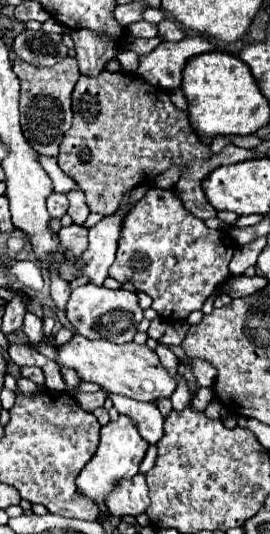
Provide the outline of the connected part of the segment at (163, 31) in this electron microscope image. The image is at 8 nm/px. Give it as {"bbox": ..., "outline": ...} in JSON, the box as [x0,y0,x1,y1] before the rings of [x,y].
{"bbox":[158,19,184,41],"outline":[[[164,19],[160,25],[158,25],[158,35],[164,37],[166,41],[180,41],[184,39],[184,31],[178,27],[178,23],[170,21],[170,19]]]}

